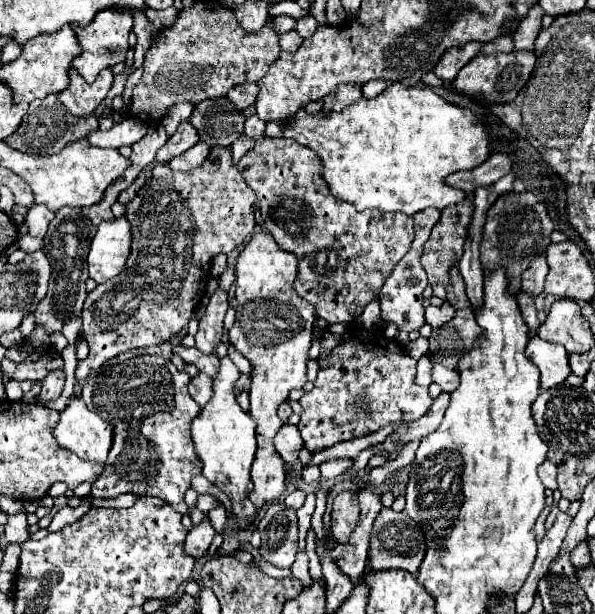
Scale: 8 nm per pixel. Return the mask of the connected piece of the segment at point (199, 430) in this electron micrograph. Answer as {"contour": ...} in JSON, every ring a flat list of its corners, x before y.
{"contour":[[221,358,219,374,213,380,213,398,193,420,191,432,193,432,197,456,203,462,203,476,221,492,225,492,227,498,231,500,237,530,247,530,259,514,259,510,249,502,249,492,253,490,249,470,255,458,257,440,255,440,255,424,251,416,239,408,237,398,233,394,233,384,237,382,237,378,239,378,237,366,229,358]]}

